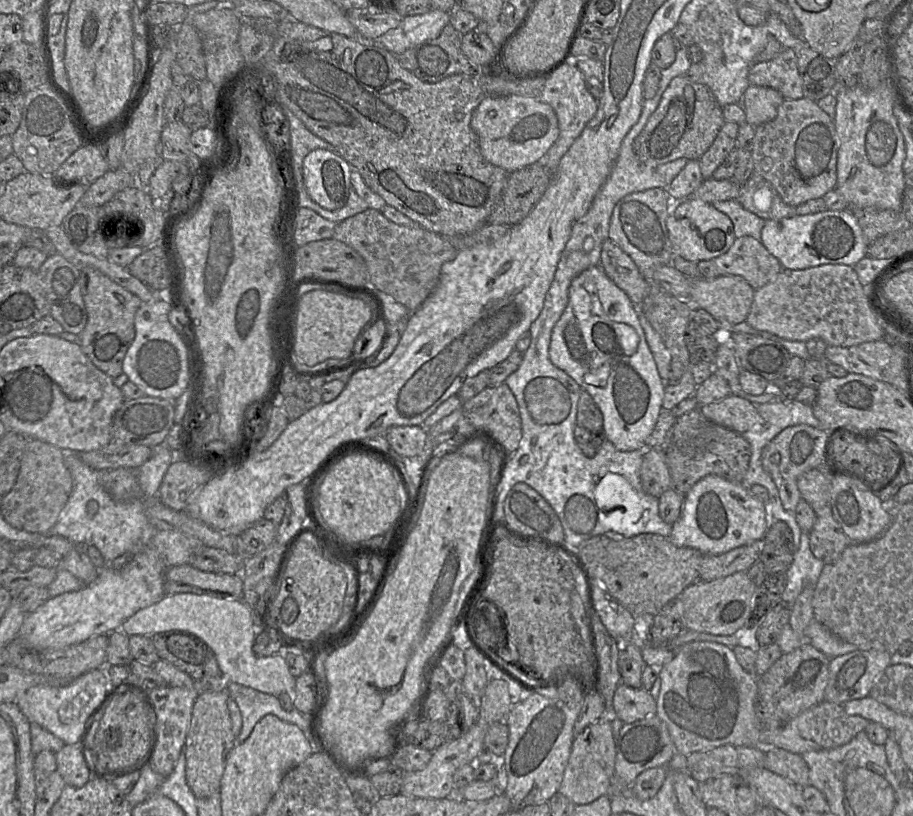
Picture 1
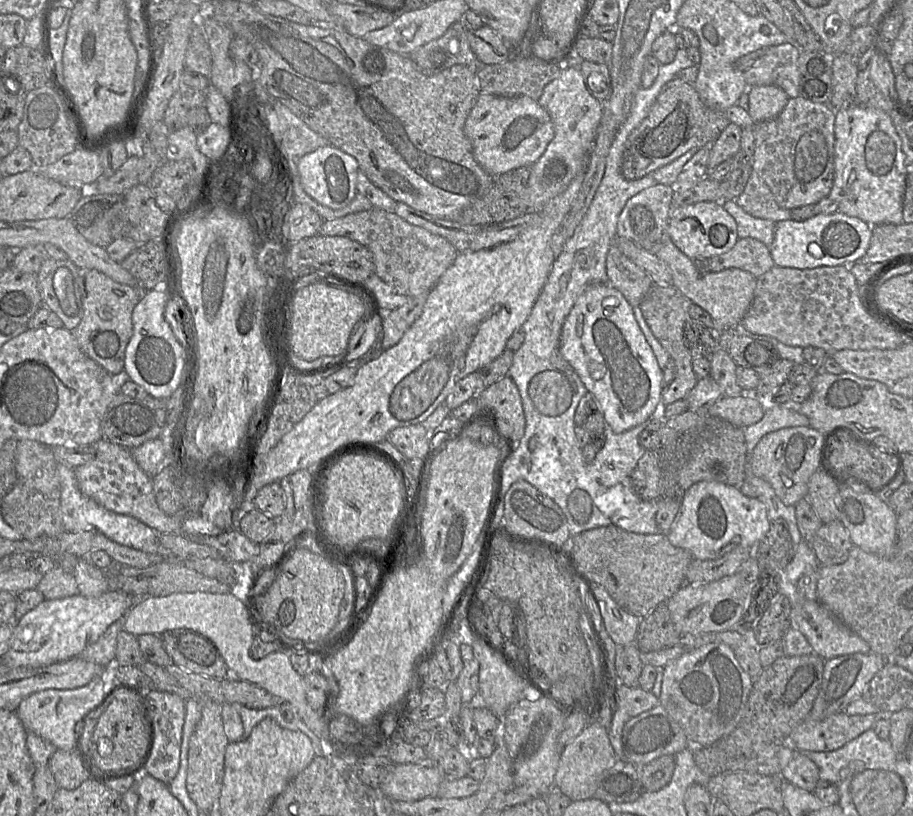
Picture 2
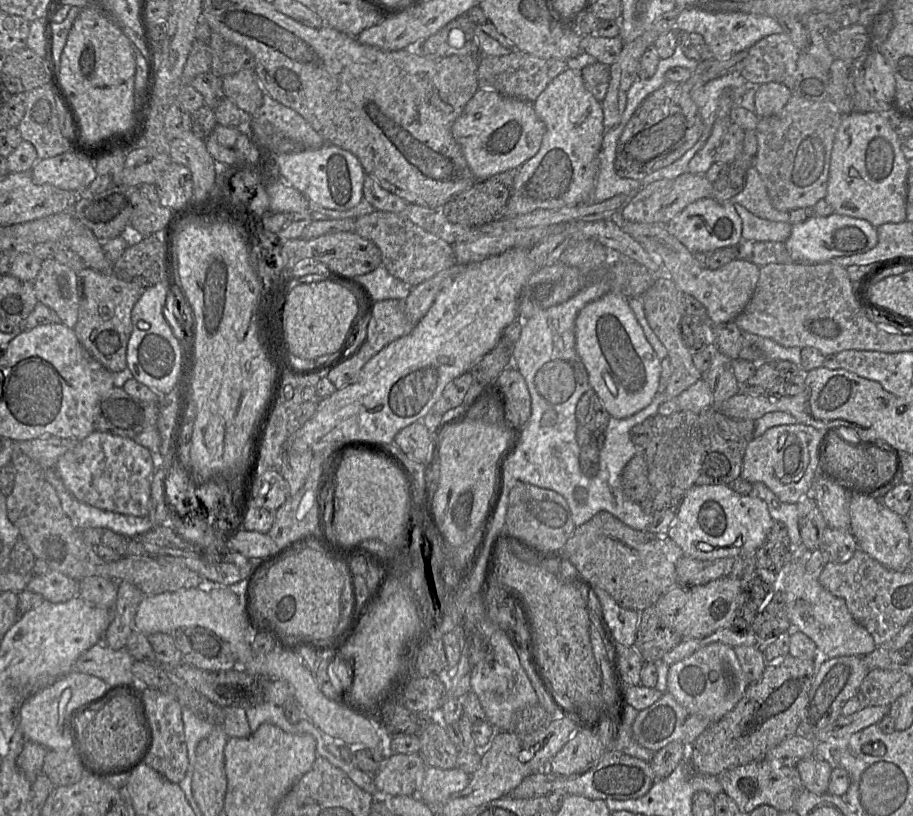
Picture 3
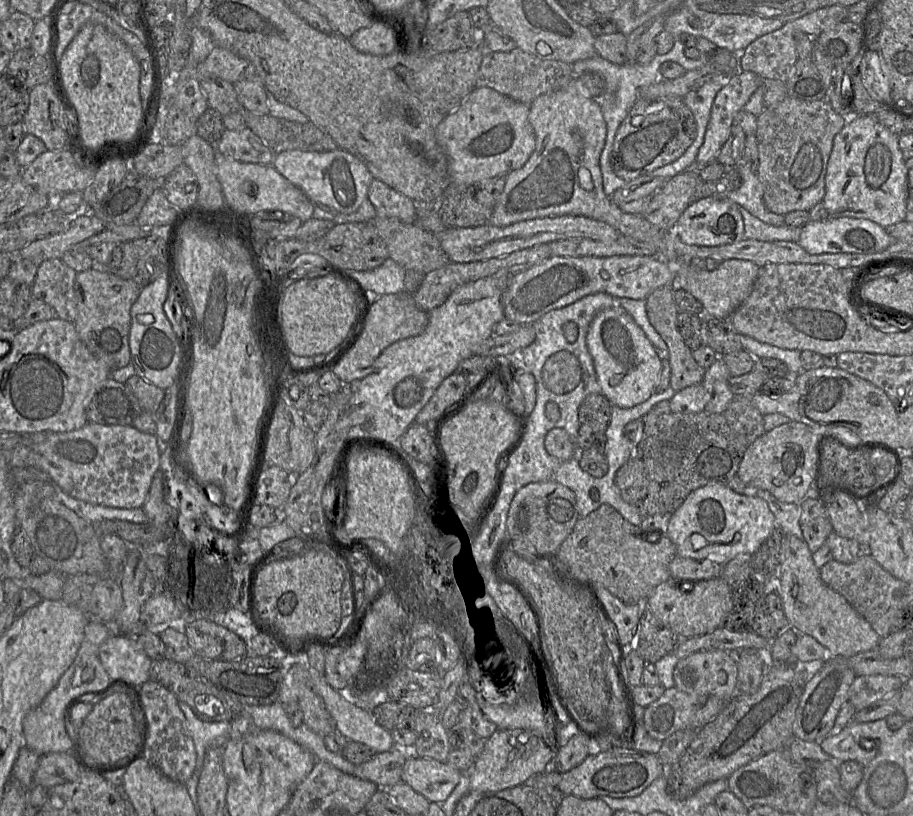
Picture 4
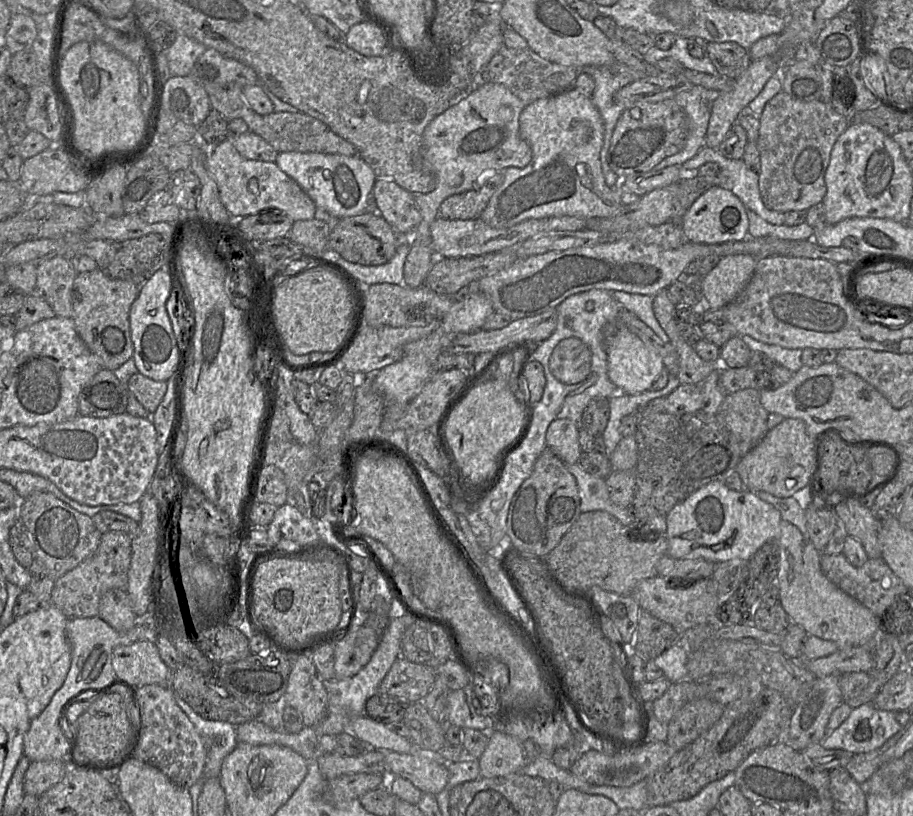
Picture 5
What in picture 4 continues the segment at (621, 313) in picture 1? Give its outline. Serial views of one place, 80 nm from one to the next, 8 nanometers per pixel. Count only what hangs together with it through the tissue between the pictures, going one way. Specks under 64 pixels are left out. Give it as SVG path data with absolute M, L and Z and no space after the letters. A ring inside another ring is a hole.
M618 305L594 317L588 328L586 345L601 392L612 405L633 407L654 393L661 374L661 359L644 331Z

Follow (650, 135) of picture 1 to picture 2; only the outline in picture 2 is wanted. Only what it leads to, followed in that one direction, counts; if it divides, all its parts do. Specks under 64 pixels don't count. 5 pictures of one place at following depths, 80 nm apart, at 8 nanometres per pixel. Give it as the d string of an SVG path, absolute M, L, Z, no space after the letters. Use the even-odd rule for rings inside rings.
M674 78L662 87L645 118L629 134L621 174L628 180L642 178L692 148L713 143L729 123L725 112L710 109L703 103L692 84Z

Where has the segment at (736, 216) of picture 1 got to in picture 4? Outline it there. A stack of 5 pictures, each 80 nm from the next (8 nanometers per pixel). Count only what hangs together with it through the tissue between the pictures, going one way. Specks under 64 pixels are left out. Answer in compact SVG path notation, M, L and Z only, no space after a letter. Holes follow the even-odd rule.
M739 206L739 211L743 218L745 239L798 243L801 227L793 227L786 224L782 226L770 225L753 216L742 206Z

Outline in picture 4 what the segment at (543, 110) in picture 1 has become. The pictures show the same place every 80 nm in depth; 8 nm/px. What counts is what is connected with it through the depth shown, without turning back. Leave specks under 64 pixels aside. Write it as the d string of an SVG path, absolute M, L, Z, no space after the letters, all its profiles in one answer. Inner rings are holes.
M475 87L466 99L437 126L436 139L448 160L449 183L443 196L450 196L472 184L521 168L535 149L535 135L529 123L529 105L515 101L493 88Z

